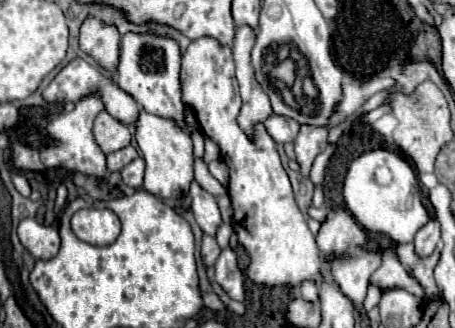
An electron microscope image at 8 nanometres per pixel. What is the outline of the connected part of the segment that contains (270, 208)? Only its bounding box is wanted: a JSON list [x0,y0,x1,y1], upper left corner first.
[182,37,322,287]

